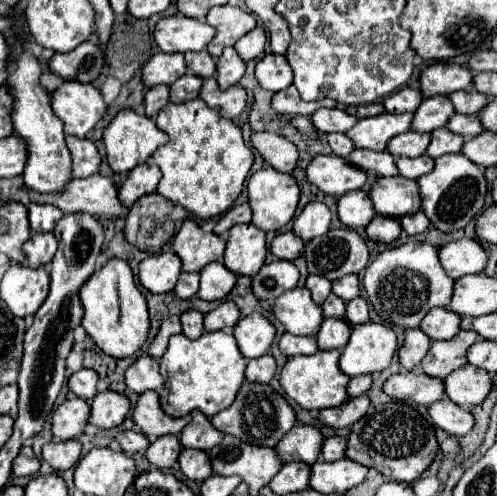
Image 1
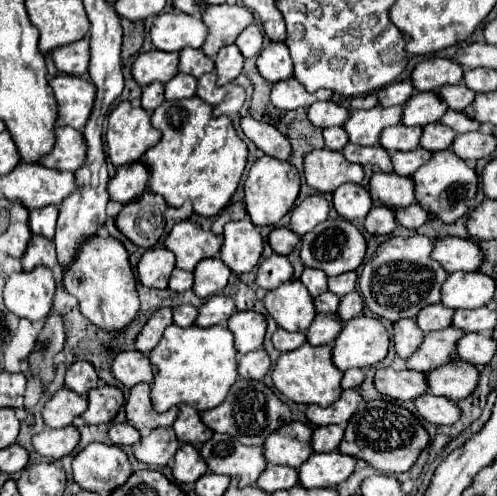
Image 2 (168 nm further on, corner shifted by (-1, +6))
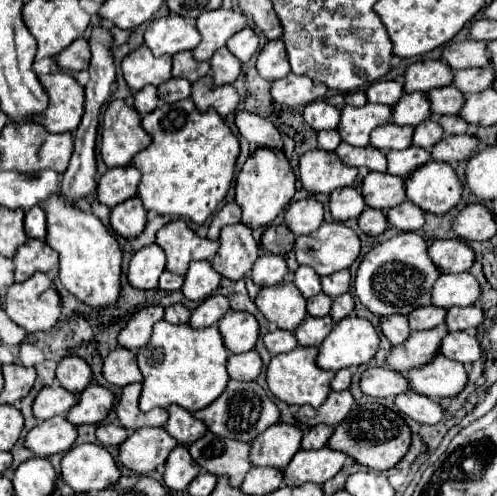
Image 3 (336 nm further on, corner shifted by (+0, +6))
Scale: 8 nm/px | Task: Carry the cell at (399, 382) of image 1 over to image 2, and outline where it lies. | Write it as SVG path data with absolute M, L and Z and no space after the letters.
M378 368L374 376L374 388L392 400L414 400L428 392L426 374L406 368Z

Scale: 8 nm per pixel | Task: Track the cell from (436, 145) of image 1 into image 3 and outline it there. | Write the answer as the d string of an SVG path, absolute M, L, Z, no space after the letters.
M433 118L415 126L415 134L413 134L413 144L415 146L431 150L437 144L437 140L441 140L441 138L443 138L443 128Z

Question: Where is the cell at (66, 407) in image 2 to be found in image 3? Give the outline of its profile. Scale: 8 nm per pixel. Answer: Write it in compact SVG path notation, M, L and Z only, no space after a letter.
M49 386L43 388L35 402L33 402L33 414L39 420L49 420L51 416L65 416L69 408L73 408L77 402L77 396L61 386Z

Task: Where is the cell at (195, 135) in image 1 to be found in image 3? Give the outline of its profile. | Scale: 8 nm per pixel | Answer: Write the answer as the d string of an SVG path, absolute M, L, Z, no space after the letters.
M191 98L163 104L141 120L153 142L133 158L133 166L141 170L139 198L147 210L167 216L185 216L195 224L203 224L223 202L239 158L239 140L215 112L199 112Z

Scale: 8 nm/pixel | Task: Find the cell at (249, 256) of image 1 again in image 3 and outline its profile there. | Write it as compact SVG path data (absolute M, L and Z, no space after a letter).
M237 222L233 226L221 228L221 248L217 250L211 264L223 278L241 280L249 276L257 256L259 248L251 236L251 230Z

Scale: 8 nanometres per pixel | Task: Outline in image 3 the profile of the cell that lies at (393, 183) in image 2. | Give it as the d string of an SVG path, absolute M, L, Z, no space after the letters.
M369 172L361 186L365 204L369 208L377 208L387 212L389 208L395 208L397 204L403 204L407 200L405 196L405 180L401 176L393 174L381 174L381 172Z

